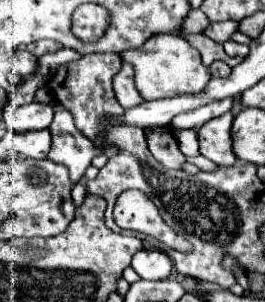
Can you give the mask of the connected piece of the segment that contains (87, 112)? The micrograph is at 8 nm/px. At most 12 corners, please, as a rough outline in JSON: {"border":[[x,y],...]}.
{"border":[[117,53],[61,65],[47,83],[97,141],[103,115],[123,115],[111,89]]}

